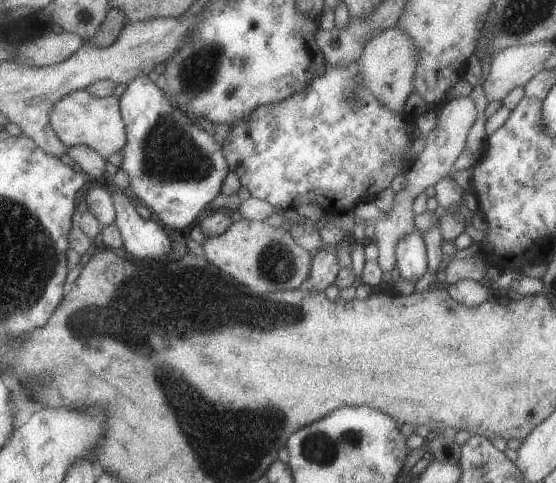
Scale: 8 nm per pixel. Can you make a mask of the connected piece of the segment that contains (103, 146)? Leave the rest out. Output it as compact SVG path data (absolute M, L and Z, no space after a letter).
M78 89L65 94L56 101L48 113L52 132L65 147L84 145L106 158L120 152L126 142L125 126L119 111L119 97L95 97L86 89Z

